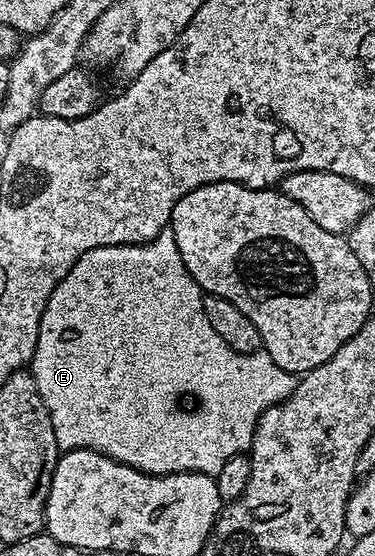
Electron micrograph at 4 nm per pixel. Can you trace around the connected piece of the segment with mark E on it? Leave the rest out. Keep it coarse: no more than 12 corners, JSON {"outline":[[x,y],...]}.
{"outline":[[170,228],[51,291],[58,450],[216,475],[298,378],[207,320]]}

